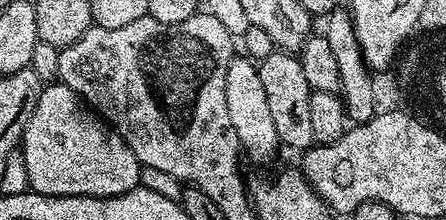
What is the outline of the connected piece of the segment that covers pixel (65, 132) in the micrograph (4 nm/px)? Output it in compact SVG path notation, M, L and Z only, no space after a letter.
M61 84L43 85L22 133L21 154L29 189L38 194L109 196L133 190L140 182L140 163L132 148L72 88Z

